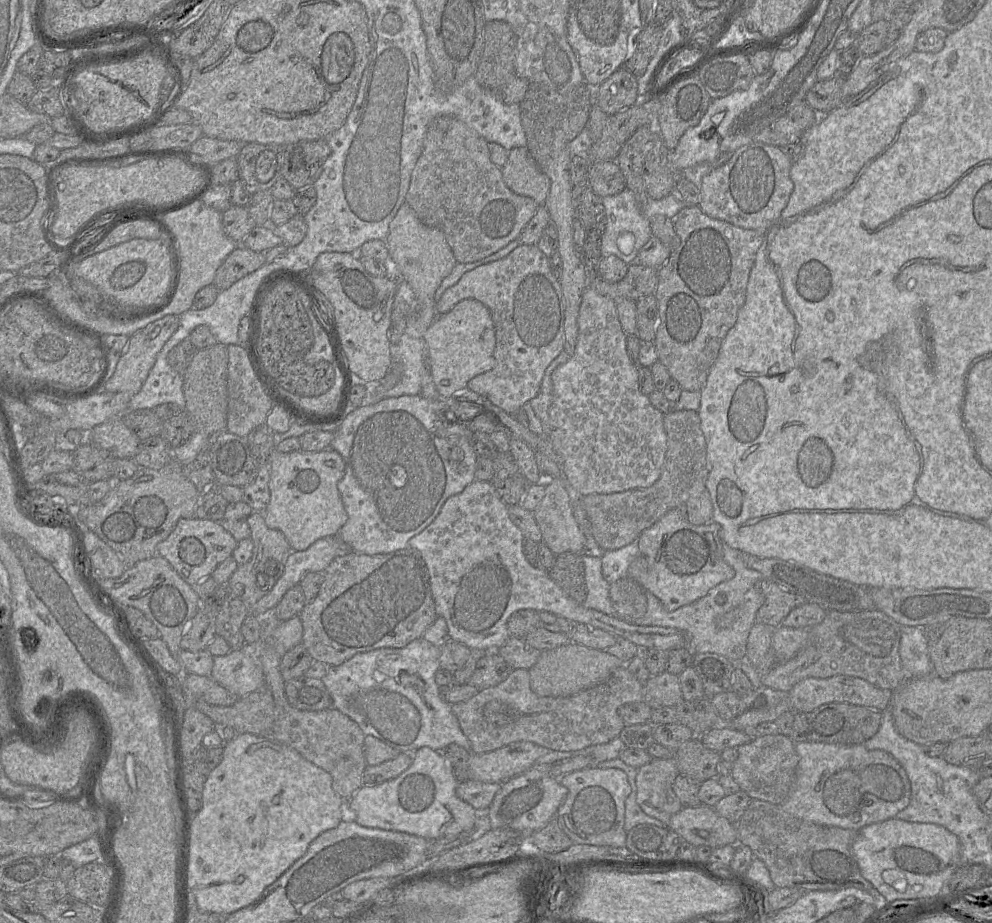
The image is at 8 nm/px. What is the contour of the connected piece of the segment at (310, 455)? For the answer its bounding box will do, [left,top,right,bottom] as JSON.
[263,448,347,551]

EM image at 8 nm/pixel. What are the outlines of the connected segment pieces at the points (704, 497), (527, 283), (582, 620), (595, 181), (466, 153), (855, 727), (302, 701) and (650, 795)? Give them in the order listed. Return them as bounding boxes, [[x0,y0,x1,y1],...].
[[580,410,713,551],[436,244,565,415],[409,480,688,653],[588,161,626,198],[405,115,539,263],[807,702,881,744],[285,676,332,711],[637,757,682,825]]

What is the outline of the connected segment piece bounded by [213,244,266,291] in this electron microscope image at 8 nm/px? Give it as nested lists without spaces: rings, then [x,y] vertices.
[[[239,244],[216,270],[213,285],[223,291],[265,264],[265,252],[256,252]]]

